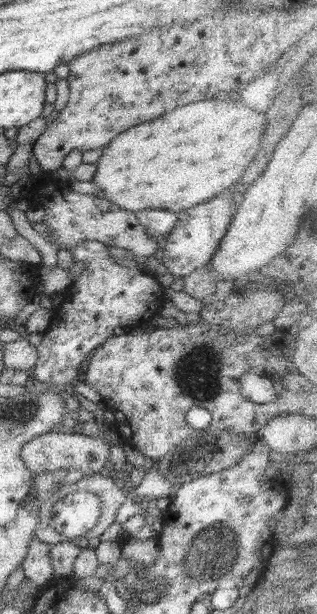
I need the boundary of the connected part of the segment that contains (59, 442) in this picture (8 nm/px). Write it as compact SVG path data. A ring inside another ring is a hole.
M60 429L40 434L33 440L26 442L22 445L20 455L27 465L27 469L35 475L45 471L61 472L62 470L64 472L81 470L85 475L92 475L110 468L108 460L109 448L112 444L112 441L98 436Z

